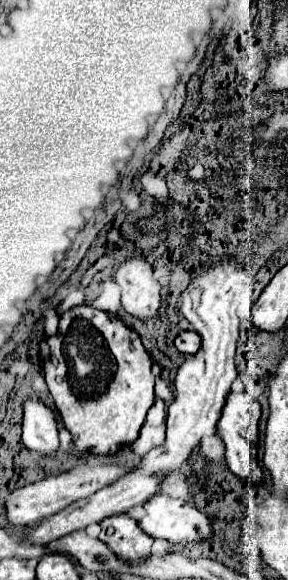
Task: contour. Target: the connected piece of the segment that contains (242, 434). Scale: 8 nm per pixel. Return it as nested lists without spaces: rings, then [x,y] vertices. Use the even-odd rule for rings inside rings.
[[[229,393],[227,403],[223,407],[221,419],[217,423],[217,433],[223,437],[227,449],[227,465],[229,469],[243,481],[251,481],[255,485],[263,483],[263,473],[257,461],[257,425],[261,417],[259,403],[249,397],[247,393]],[[253,407],[255,407],[255,421],[253,421]]]

